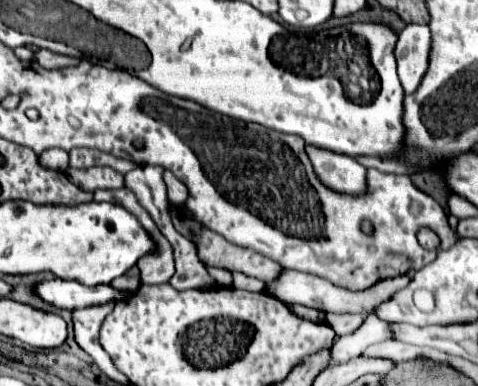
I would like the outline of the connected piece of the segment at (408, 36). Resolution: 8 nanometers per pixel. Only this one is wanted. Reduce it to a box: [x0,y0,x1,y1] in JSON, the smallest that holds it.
[395,25,431,95]

